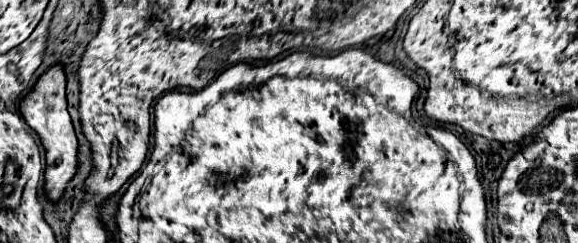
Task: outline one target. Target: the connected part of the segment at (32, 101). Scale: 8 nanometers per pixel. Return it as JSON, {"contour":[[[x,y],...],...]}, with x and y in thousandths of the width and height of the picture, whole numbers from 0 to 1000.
{"contour":[[[93,259],[83,276],[62,333],[62,350],[42,391],[35,416],[35,457],[45,490],[45,506],[66,547],[76,621],[80,621],[80,745],[76,745],[76,786],[80,811],[90,844],[97,844],[111,794],[118,753],[128,737],[135,704],[135,564],[125,514],[125,481],[118,465],[118,416],[114,416],[114,309],[111,309],[111,267]]]}

